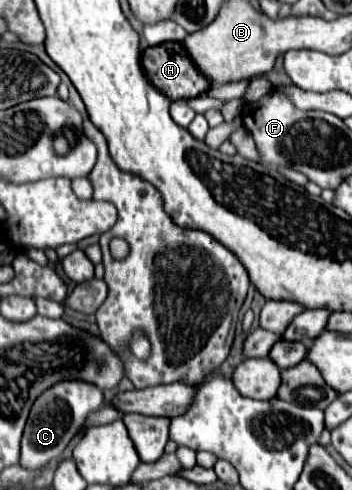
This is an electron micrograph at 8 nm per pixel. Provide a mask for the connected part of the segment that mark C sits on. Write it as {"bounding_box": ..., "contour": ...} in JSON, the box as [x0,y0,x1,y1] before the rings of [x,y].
{"bounding_box":[19,381,103,469],"contour":[[[63,381],[63,383],[57,383],[51,389],[47,389],[43,395],[39,395],[39,399],[35,401],[35,405],[29,413],[23,441],[21,441],[21,461],[19,463],[25,469],[41,469],[51,459],[61,457],[61,453],[65,451],[65,447],[73,439],[73,435],[85,425],[85,421],[91,413],[101,409],[101,405],[103,405],[101,389],[95,385],[89,385],[89,383]]]}

